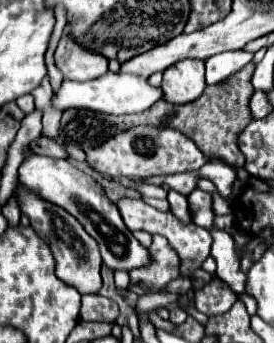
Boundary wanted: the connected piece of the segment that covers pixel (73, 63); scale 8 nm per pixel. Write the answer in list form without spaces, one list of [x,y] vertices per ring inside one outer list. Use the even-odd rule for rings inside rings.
[[[70,25],[64,27],[62,39],[56,49],[56,67],[64,73],[64,79],[72,81],[90,81],[108,71],[108,59],[92,49],[78,45],[72,39]]]

